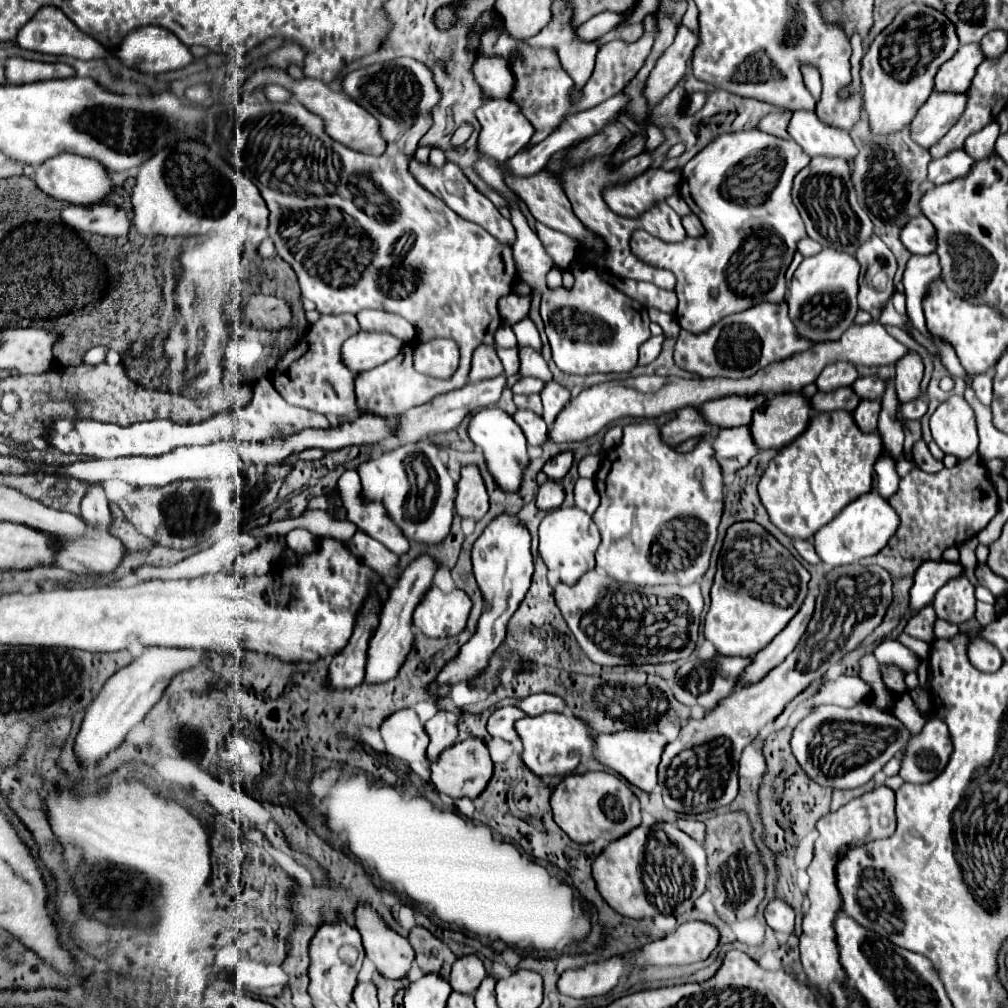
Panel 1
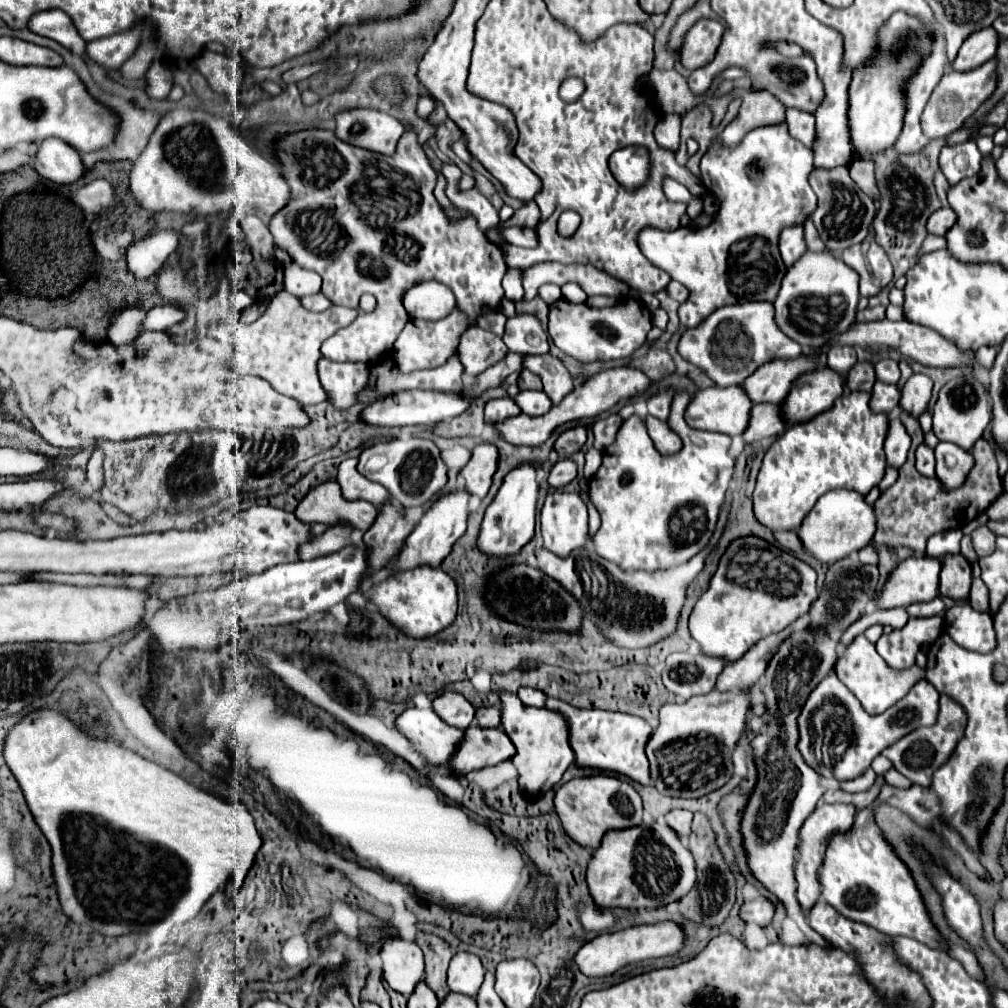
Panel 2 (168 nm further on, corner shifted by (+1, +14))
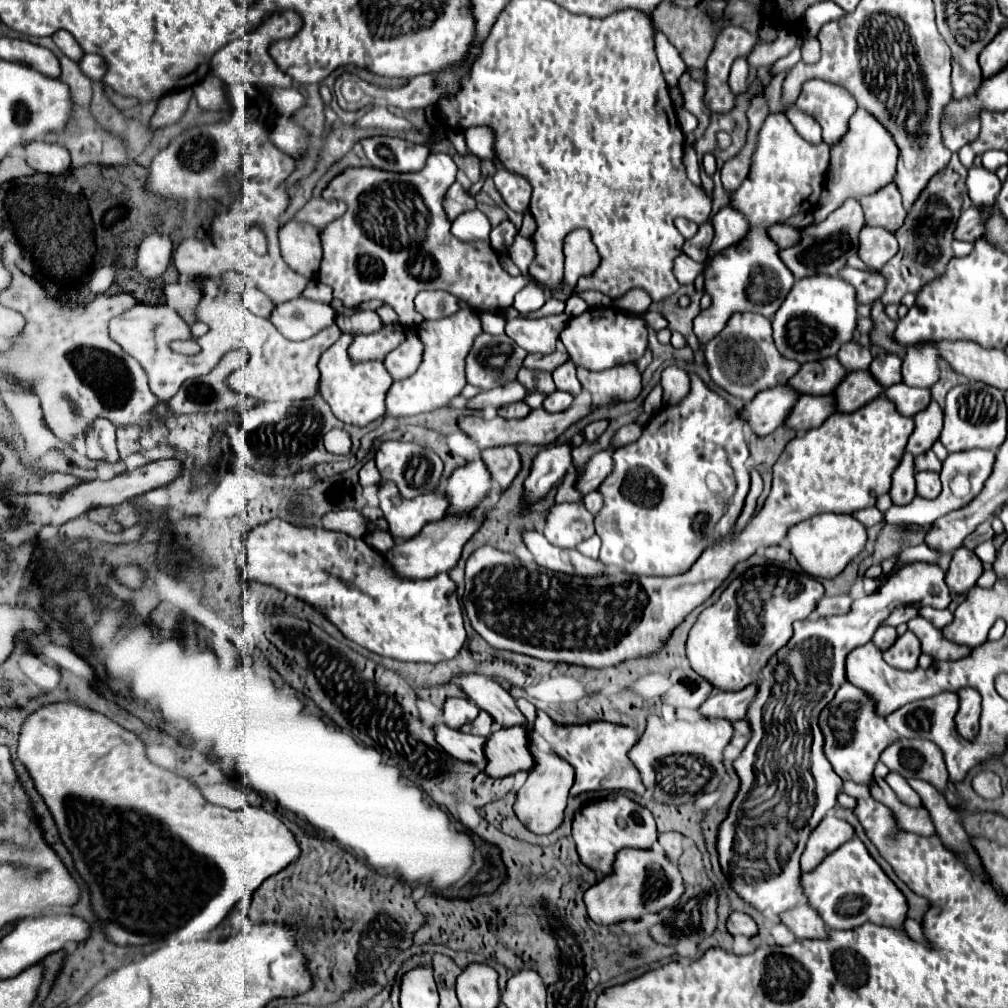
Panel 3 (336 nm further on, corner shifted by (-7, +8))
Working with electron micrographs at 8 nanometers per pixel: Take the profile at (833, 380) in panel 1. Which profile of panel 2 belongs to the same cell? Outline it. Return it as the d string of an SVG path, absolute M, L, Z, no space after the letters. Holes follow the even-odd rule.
M832 346L828 350L828 366L846 374L856 364L856 350L852 346Z

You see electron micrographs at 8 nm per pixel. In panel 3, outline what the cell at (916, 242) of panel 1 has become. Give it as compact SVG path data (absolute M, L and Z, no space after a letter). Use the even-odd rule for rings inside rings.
M974 206L964 210L962 216L958 218L956 230L954 230L954 238L956 240L966 240L966 242L974 242L982 236L984 232L984 214L980 214Z

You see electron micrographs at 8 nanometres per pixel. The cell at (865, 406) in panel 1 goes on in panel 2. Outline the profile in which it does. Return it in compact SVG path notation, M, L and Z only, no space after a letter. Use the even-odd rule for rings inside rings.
M876 382L876 384L874 384L874 392L872 392L870 406L872 406L874 412L890 414L890 412L898 406L900 398L902 398L902 394L900 394L898 386L886 384L886 382Z

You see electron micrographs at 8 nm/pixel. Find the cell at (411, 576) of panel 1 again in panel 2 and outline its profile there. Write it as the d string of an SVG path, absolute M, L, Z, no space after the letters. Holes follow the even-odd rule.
M456 490L456 492L450 492L450 494L442 494L428 508L428 512L422 516L422 520L418 522L418 526L414 528L414 532L406 538L402 554L398 554L398 558L394 558L388 574L402 572L402 570L412 570L412 568L418 568L422 564L438 566L450 554L454 542L466 532L468 500L470 500L470 494L466 490Z

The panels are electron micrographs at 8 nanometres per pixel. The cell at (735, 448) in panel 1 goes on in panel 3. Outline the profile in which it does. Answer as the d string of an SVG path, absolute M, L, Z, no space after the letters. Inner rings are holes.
M800 396L784 420L784 428L796 430L798 434L818 428L830 414L834 414L834 398L828 396Z

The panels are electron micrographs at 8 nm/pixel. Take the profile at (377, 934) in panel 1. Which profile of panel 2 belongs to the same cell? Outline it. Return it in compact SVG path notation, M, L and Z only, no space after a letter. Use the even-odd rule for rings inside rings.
M396 938L382 946L380 958L384 968L384 980L390 984L392 990L408 998L418 982L424 978L422 950L414 942Z

